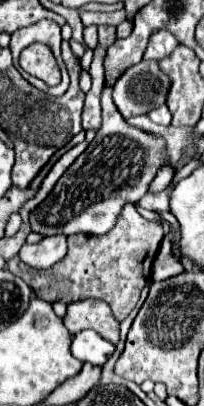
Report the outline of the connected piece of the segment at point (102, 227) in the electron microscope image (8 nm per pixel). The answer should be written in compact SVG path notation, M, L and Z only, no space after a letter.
M111 88L101 92L103 126L87 150L73 162L73 166L63 174L47 200L31 212L31 228L43 236L53 234L107 234L127 202L137 202L149 190L159 166L163 140L155 138L139 128L133 128L119 114L111 98Z

